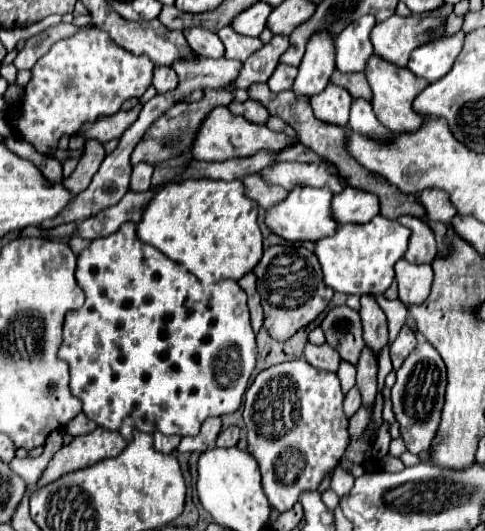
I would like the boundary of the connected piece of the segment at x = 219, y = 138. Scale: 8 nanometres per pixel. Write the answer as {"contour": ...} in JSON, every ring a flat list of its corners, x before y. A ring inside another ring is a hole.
{"contour":[[216,107,208,113,208,117,202,121,196,133,196,139,192,145,192,157,198,161,228,161,234,157,254,155,260,149,280,151,288,145,290,145,290,139,284,133,274,133,266,125,256,125,244,117,234,117,228,107]]}

